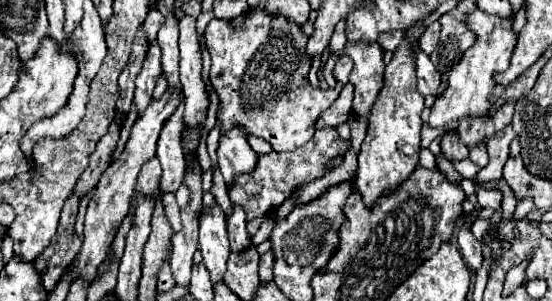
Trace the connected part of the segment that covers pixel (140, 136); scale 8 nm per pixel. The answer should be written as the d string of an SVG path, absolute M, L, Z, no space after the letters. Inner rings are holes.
M170 88L172 92L166 92L162 94L158 100L152 100L148 104L148 108L138 116L138 120L134 122L132 126L132 132L130 132L130 138L126 142L126 148L124 152L120 154L118 160L114 160L102 174L92 198L90 198L90 204L88 204L88 210L86 210L86 220L84 220L84 238L82 238L82 248L80 252L76 254L70 270L72 270L72 280L88 280L92 282L98 274L98 266L106 260L106 254L108 254L108 248L122 224L122 220L126 218L128 214L128 208L130 208L130 198L134 194L134 186L136 186L136 178L138 178L138 172L142 168L142 164L146 164L154 154L156 154L156 142L158 142L158 134L164 126L164 122L174 114L174 110L178 108L178 104L182 102L182 94L180 94L180 88Z

